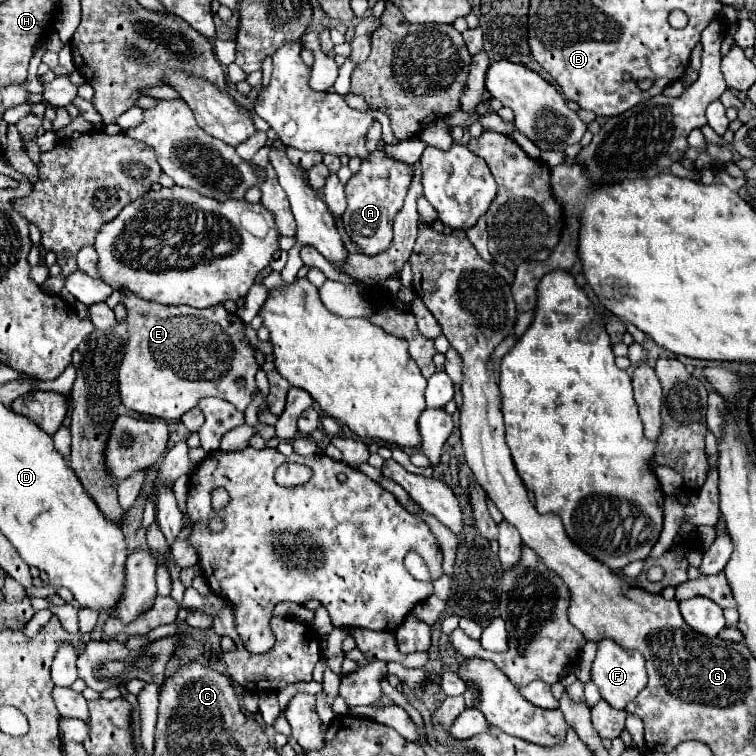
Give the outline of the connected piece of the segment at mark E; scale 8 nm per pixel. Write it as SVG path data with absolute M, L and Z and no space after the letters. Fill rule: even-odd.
M122 291L122 303L128 309L128 349L120 365L120 397L128 409L172 421L204 397L224 399L238 411L248 407L258 369L246 339L246 325L238 315L228 313L224 305L194 309L148 303L130 291ZM238 379L244 379L244 385Z

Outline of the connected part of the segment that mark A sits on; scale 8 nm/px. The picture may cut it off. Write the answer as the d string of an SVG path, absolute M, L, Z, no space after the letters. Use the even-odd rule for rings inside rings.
M374 151L372 157L368 161L364 161L360 173L352 175L352 179L346 183L348 209L342 215L342 223L344 223L348 237L366 255L378 255L390 245L392 221L394 221L396 213L402 209L412 175L414 175L412 165L398 161L398 159L394 159L382 151Z

